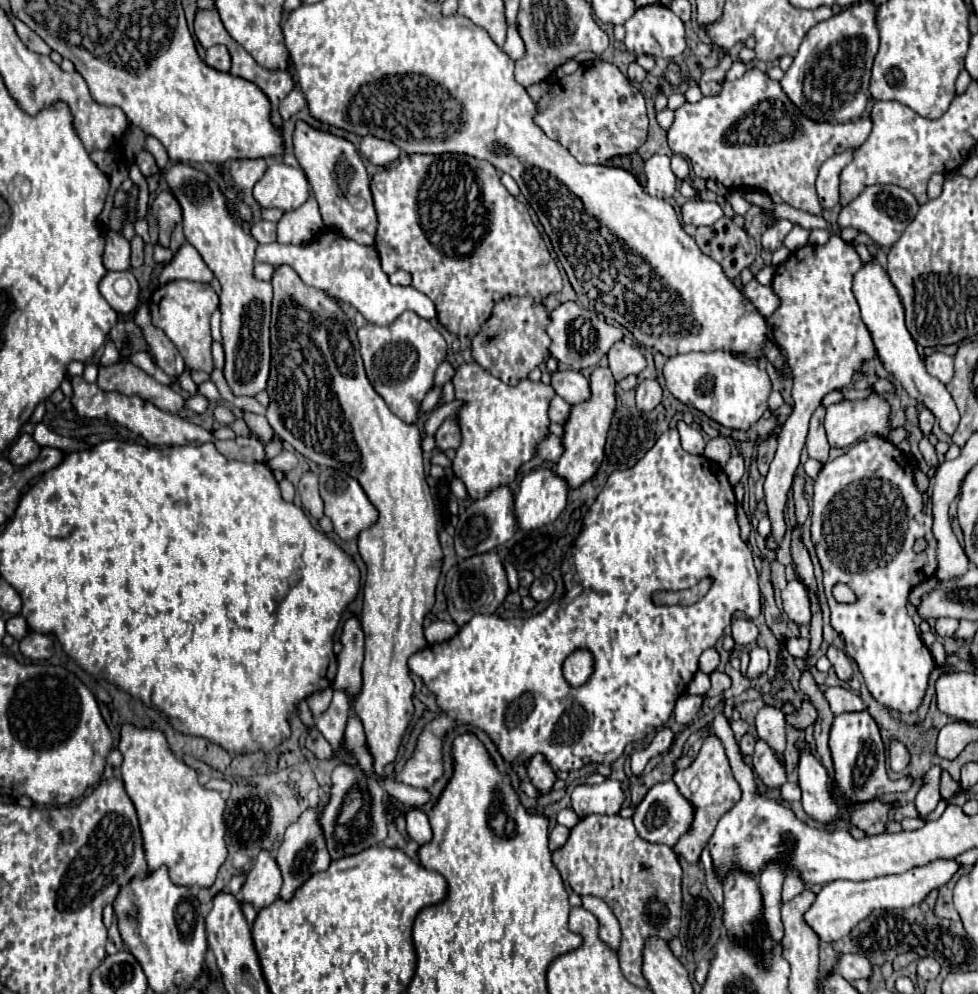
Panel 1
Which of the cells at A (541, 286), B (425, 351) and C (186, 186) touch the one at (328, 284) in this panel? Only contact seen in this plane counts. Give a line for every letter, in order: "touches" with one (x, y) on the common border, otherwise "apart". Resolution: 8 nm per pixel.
A: touches (428, 298)
B: touches (399, 316)
C: touches (254, 253)

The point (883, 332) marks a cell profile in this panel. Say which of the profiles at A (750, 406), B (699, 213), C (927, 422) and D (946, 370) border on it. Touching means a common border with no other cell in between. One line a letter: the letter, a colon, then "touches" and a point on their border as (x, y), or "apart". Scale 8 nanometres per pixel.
A: apart
B: apart
C: touches (931, 412)
D: touches (932, 375)

